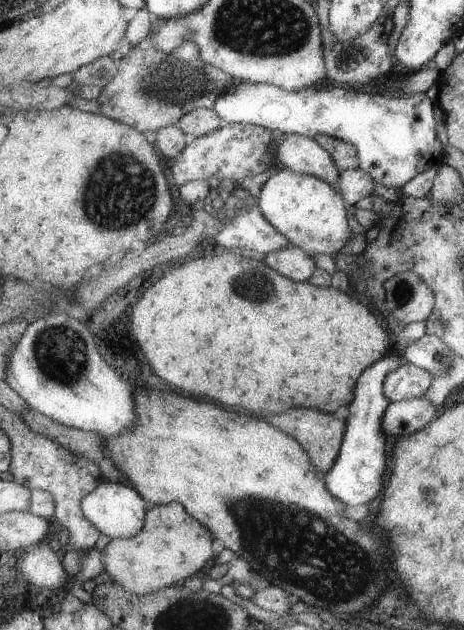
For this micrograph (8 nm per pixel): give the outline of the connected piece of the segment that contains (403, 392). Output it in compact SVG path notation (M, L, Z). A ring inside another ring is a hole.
M404 362L398 370L390 372L385 378L385 394L391 403L424 397L428 389L433 385L434 379L435 376L430 371Z

